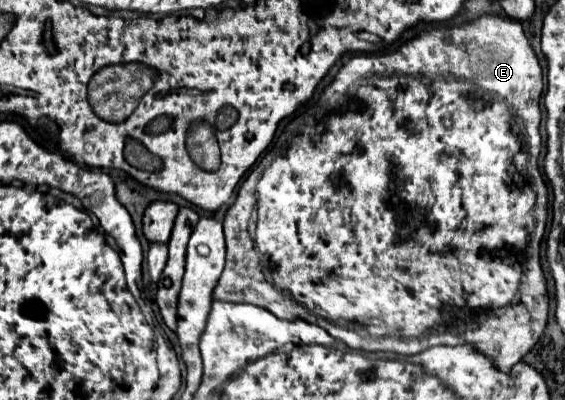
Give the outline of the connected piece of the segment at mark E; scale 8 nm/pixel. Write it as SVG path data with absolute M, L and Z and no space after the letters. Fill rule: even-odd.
M481 16L481 18L477 18L477 20L473 20L473 22L467 22L465 26L459 26L459 28L451 28L451 30L441 30L441 28L437 28L437 30L429 30L429 32L423 32L423 34L419 34L417 38L413 38L413 40L409 40L409 42L405 42L405 44L401 44L401 48L399 50L395 50L395 52L391 52L391 54L385 54L385 56L371 56L371 54L357 54L357 56L353 56L351 60L347 60L345 62L345 66L337 72L337 76L335 76L335 80L333 80L333 84L323 92L323 100L319 100L317 104L313 104L313 106L309 106L303 114L299 114L299 116L295 116L291 122L289 122L289 126L285 128L285 132L283 132L283 136L277 140L277 156L275 156L275 160L273 160L273 164L262 172L261 166L257 166L255 169L251 171L251 174L245 178L245 182L241 184L241 188L239 188L239 194L237 194L237 200L233 202L233 206L227 210L227 214L225 214L225 220L223 220L223 234L225 234L225 246L227 246L227 264L225 264L225 270L223 270L223 274L221 274L221 278L219 278L219 282L217 282L217 286L215 286L215 290L213 290L213 298L215 300L225 300L225 302L247 302L247 304L255 304L255 306L261 306L261 308L265 308L265 310L269 310L269 312L273 312L275 316L279 316L279 318L303 318L303 320L307 320L307 322L311 322L311 324L317 324L317 326L321 326L321 328L325 328L333 338L337 338L337 340L341 340L341 342L345 342L347 346L351 346L351 348L359 348L359 350L367 350L367 352L375 352L375 350L387 350L387 352L397 352L397 354L405 354L405 356L409 356L409 354L417 354L417 352L421 352L421 350L425 350L427 346L435 346L435 344L451 344L451 346L455 346L455 344L475 344L475 346L479 346L479 350L483 350L487 356L491 356L491 358L495 358L495 364L499 364L499 368L501 370L511 370L511 366L513 364L517 364L533 346L535 346L535 342L539 340L539 336L543 334L543 330L545 330L545 326L547 326L547 302L549 302L549 298L547 298L547 288L545 288L545 280L543 280L543 270L541 270L541 264L539 264L539 244L541 244L541 238L543 238L543 230L545 230L545 220L547 220L547 188L545 188L545 182L543 182L543 178L541 178L541 174L539 174L539 170L537 170L537 156L539 156L539 150L541 150L541 136L539 136L539 122L541 122L541 108L539 108L539 100L541 100L541 92L543 92L543 70L541 70L541 64L539 64L539 60L537 60L537 56L535 56L535 52L533 52L533 48L531 48L531 44L527 42L527 38L525 38L525 34L523 34L523 28L521 28L521 24L519 22L515 22L515 20L503 20L503 18L499 18L499 16ZM407 74L423 74L423 76L435 76L435 78L407 78ZM459 80L471 80L471 82L475 82L477 86L483 86L483 90L487 90L487 92L491 92L491 94L495 94L495 96L499 96L499 98L503 98L511 108L513 108L513 112L515 112L515 116L519 116L521 120L523 120L523 126L525 126L525 134L527 134L527 146L529 146L529 152L525 152L525 148L523 148L523 144L521 144L521 140L511 132L511 110L509 110L509 106L505 104L505 102L499 102L499 98L491 98L487 92L483 92L481 88L477 88L475 84L471 84L471 82L459 82ZM303 126L309 126L309 146L303 146ZM525 164L527 164L527 170L529 170L529 176L531 176L531 186L535 186L535 192L531 190L531 186L527 186L525 184L525 180L523 180L523 176L521 174L512 174L512 168L515 166L515 170L521 170L521 168L525 168ZM257 190L259 190L259 216L257 216L257 248L261 250L261 254L263 254L263 258L267 260L265 262L265 268L267 268L267 280L265 280L265 276L263 276L263 272L261 272L261 268L259 268L259 258L257 258L257 252L255 252L255 244L253 244L253 240L251 240L251 236L249 236L249 222L253 214L253 210L255 208L255 202L257 202ZM327 320L333 320L333 322L337 322L337 324L341 324L341 320L343 320L343 324L361 324L361 326L365 326L367 330L351 330L351 328L341 328L341 326L335 326L335 324L331 324L331 322L327 322Z

